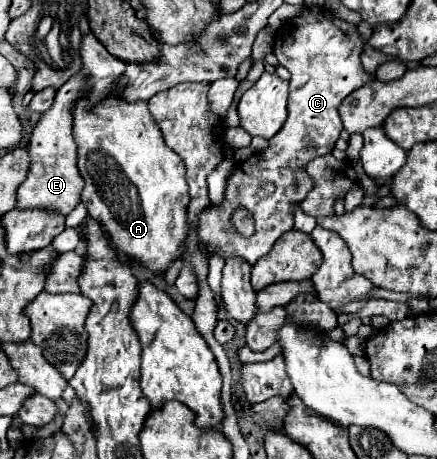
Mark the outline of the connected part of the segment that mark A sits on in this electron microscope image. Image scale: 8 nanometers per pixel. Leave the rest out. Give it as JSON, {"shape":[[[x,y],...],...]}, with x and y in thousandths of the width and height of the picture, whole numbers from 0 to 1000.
{"shape":[[[275,166],[261,179],[252,205],[215,231],[201,235],[197,209],[183,209],[183,218],[169,222],[165,253],[169,305],[178,318],[178,370],[197,397],[188,414],[188,440],[201,458],[201,471],[243,492],[261,536],[275,549],[320,566],[348,593],[375,593],[394,575],[394,566],[412,562],[416,519],[426,519],[426,449],[435,440],[421,388],[426,366],[416,362],[407,336],[398,336],[380,318],[371,283],[352,266],[352,253],[343,248],[334,218],[284,222],[284,214],[270,205],[279,187],[288,187],[288,166]]]}

